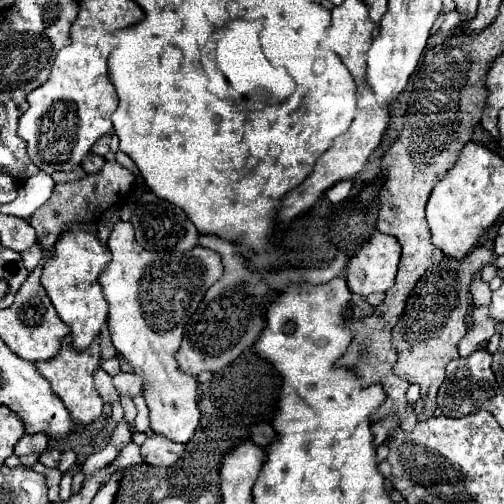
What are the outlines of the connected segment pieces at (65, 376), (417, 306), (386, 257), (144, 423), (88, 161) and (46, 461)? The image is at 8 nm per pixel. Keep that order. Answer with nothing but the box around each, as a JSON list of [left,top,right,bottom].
[[36,338,104,426],[392,246,492,420],[348,232,400,296],[132,398,150,435],[82,154,106,174],[40,450,60,468]]

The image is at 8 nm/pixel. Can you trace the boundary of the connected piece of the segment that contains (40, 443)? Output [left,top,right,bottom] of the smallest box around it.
[14,434,48,458]

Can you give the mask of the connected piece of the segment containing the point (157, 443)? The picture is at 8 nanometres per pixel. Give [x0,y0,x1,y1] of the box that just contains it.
[142,434,184,466]

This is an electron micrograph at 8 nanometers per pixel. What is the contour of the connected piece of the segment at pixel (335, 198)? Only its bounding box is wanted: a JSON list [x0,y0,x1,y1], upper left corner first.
[326,182,352,204]

